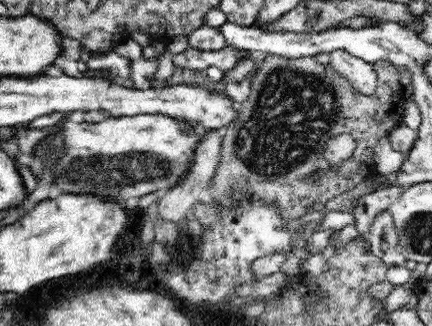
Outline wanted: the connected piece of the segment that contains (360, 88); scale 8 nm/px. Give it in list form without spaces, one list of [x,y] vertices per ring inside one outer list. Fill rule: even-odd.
[[[346,50],[330,52],[330,65],[351,83],[351,87],[365,96],[372,96],[378,86],[378,76],[373,63],[356,58]]]

